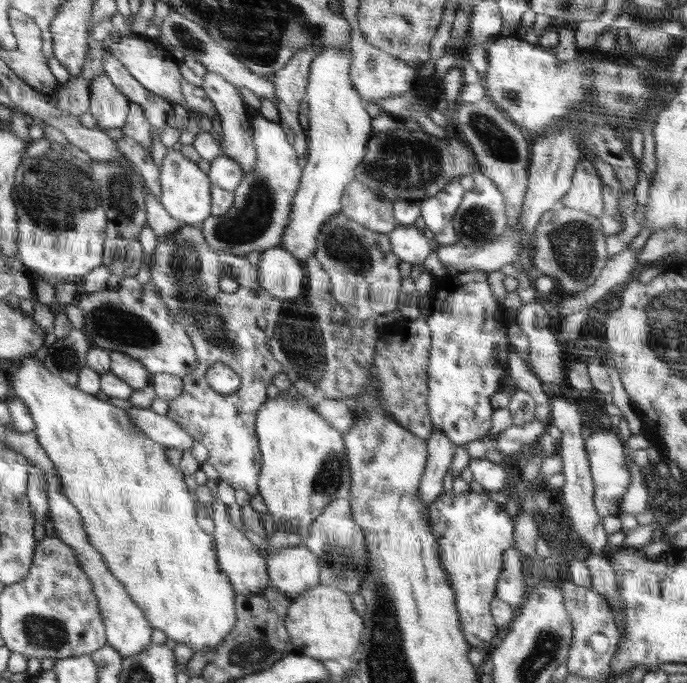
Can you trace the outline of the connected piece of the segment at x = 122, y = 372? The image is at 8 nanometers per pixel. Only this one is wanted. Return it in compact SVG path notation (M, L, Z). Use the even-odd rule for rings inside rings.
M109 351L111 365L109 371L118 378L127 382L134 391L148 386L151 372L144 368L144 365L135 358L118 351Z

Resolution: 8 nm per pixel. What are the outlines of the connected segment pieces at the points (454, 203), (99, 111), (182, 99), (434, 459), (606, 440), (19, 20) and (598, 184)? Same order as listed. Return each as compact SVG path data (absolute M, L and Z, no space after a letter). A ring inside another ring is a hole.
M460 178L450 180L433 197L425 198L421 205L421 216L425 220L426 232L440 245L458 244L452 217L458 208L465 190L460 185Z
M104 75L92 79L90 85L90 114L97 120L95 128L100 131L124 126L129 113L129 100Z
M130 35L128 38L120 37L120 40L116 43L107 42L108 50L112 56L116 57L118 61L128 70L128 73L138 81L144 88L152 91L158 96L164 97L167 101L171 103L178 103L180 106L184 106L188 111L196 110L200 114L207 114L212 120L215 121L215 129L217 123L217 110L215 109L214 103L208 98L208 95L204 92L202 87L192 86L189 84L181 75L179 68L178 56L174 54L173 51L162 48L156 40L150 40L144 36L134 36Z
M436 429L425 441L427 442L427 463L416 498L420 498L420 502L428 506L435 502L440 494L444 494L443 479L452 464L456 446L446 435Z
M594 432L588 440L586 440L586 450L590 456L590 468L592 468L593 482L593 504L595 510L601 519L604 517L618 517L621 514L621 503L623 502L624 493L630 487L630 472L624 464L624 454L622 452L622 442L618 440L616 434L612 432Z
M15 9L10 11L10 25L18 45L14 50L3 54L5 64L20 80L48 98L58 82L41 49L41 31L30 18Z
M588 158L577 162L568 192L559 200L557 207L574 208L592 216L602 216L603 182Z

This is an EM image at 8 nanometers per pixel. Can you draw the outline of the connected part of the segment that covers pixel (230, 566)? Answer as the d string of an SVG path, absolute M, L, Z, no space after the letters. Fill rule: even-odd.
M217 500L217 505L213 510L213 522L215 530L212 534L214 538L214 549L216 550L219 567L228 575L235 594L258 594L261 593L270 582L267 571L266 555L261 552L243 532L231 524L228 507Z

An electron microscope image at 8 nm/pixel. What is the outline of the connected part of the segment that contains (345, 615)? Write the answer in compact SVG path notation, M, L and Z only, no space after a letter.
M318 585L291 599L285 628L300 654L344 663L356 652L363 636L363 618L352 608L350 597L339 588Z

